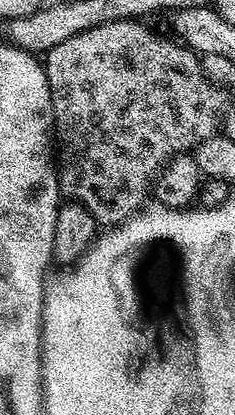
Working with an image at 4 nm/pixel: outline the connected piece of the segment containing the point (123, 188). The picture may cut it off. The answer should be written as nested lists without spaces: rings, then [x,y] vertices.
[[[132,19],[94,26],[54,46],[42,60],[52,99],[61,193],[90,210],[100,226],[119,226],[132,219],[152,188],[152,175],[168,156],[191,153],[198,142],[218,132],[216,108],[204,100],[204,87],[209,87],[210,81],[201,57],[187,44],[167,40],[144,24]]]

